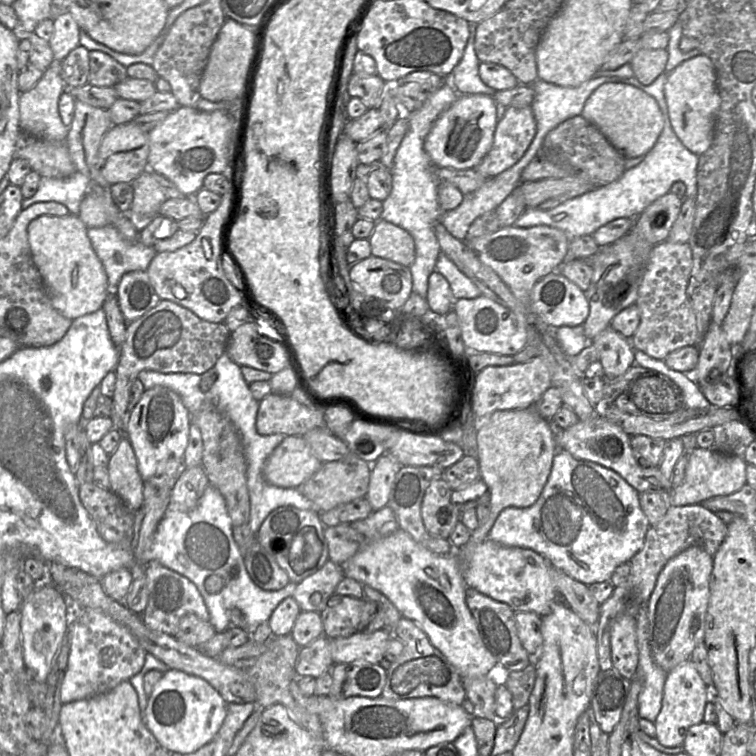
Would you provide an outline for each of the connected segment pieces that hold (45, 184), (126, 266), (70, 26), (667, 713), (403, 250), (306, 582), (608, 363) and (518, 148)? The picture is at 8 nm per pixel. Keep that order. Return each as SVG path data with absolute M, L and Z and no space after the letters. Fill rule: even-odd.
M76 170L67 178L51 178L42 176L37 192L22 201L22 209L37 202L55 201L67 207L69 213L78 215L80 204L90 189L91 181Z
M113 225L88 228L87 234L107 275L108 293L116 293L125 273L147 271L156 255L153 247L142 244L138 239L127 240Z
M70 12L53 18L54 31L49 41L53 58L56 62L62 60L78 45L80 27Z
M691 660L667 673L662 707L654 722L655 739L665 747L682 747L689 728L703 722L705 707L712 695L710 687L702 680Z
M379 219L369 237L371 254L410 267L415 260L412 236L403 228Z
M328 559L319 570L297 583L292 597L301 611L321 613L328 599L335 594L335 589L343 577L341 566ZM314 593L319 593L321 596L321 602L318 605L310 601Z
M610 326L593 339L599 352L599 361L604 369L605 380L623 375L634 365L634 347L631 338L625 338Z
M530 106L527 107L523 107L523 108L515 108L515 107L508 107L505 110L505 113L502 117L501 120L498 121L497 125L496 125L496 129L494 132L494 137L493 137L493 144L491 149L489 150L489 152L485 155L485 157L482 159L482 161L480 162L480 164L476 167L476 168L471 168L471 169L476 169L482 176L484 176L485 178L492 178L506 170L508 170L509 168L511 168L513 165L515 165L526 153L526 151L528 150L529 146L531 145L535 135L537 132L537 126L536 126L536 121L532 112L532 109Z

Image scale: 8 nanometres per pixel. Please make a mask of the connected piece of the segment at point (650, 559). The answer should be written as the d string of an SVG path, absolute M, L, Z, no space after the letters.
M701 504L670 506L663 518L650 525L644 545L629 561L631 572L625 584L616 587L613 594L600 605L600 619L595 628L597 637L597 656L600 671L611 669L610 624L614 618L626 614L637 617L639 610L648 605L655 588L657 578L667 562L683 552L696 546L714 557L727 534L727 522Z

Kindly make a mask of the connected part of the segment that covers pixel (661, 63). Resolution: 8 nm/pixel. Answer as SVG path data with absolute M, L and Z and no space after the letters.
M667 49L640 50L630 62L634 77L644 85L653 83L665 73L668 55Z

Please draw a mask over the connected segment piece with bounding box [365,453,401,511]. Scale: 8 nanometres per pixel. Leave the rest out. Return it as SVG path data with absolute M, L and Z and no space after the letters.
M387 453L371 465L365 498L369 501L373 511L388 506L392 485L400 467L401 464Z

